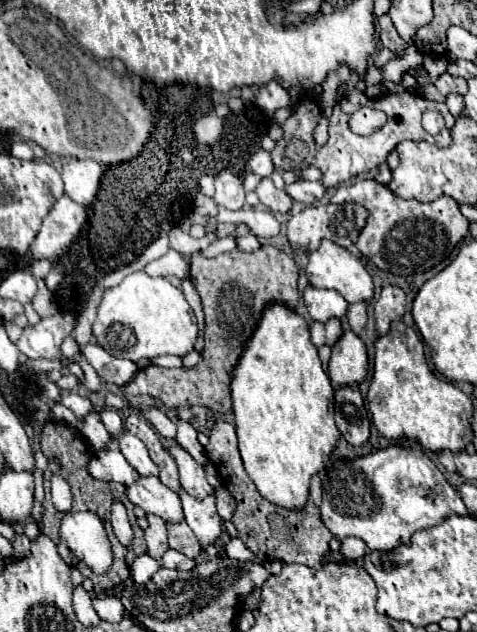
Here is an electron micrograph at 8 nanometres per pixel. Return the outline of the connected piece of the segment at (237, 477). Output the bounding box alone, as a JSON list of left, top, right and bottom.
[206,420,332,568]

